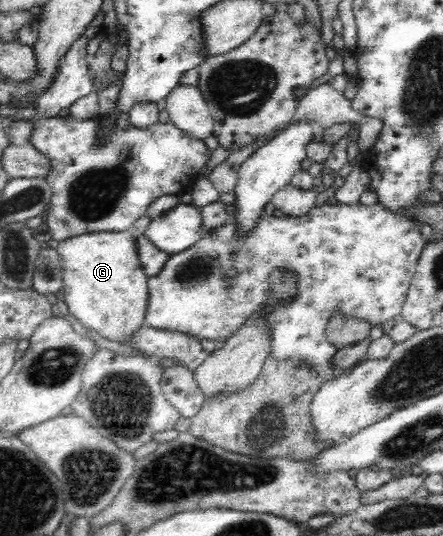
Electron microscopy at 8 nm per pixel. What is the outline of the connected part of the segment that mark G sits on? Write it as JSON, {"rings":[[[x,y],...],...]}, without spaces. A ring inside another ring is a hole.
{"rings":[[[132,230],[84,233],[83,236],[63,240],[56,249],[62,264],[62,290],[69,313],[81,322],[87,332],[95,332],[105,340],[125,345],[140,329],[147,326],[149,278],[138,259],[134,238],[135,233]]]}

